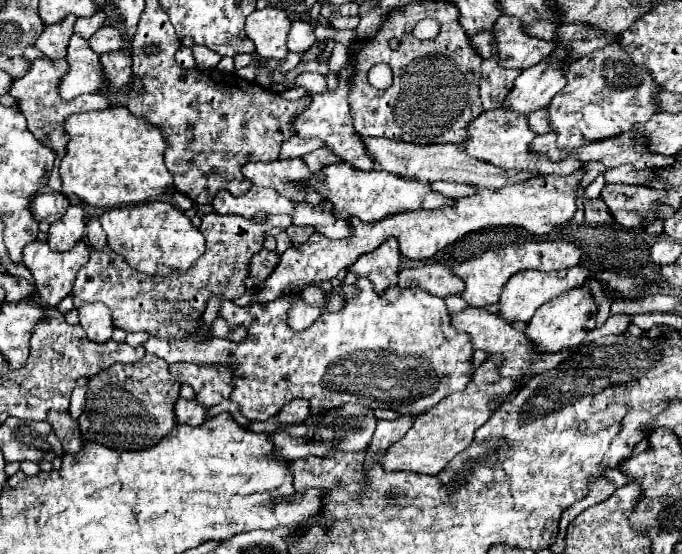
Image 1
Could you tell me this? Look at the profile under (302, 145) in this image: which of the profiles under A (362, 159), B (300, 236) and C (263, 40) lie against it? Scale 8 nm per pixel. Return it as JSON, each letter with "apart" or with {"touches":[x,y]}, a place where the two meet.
{"A":{"touches":[311,137]},"B":"apart","C":"apart"}

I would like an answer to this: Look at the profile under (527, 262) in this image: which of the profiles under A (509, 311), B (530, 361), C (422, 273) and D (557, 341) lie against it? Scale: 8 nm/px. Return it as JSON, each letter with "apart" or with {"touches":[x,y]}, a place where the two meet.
{"A":{"touches":[533,269]},"B":{"touches":[477,306]},"C":{"touches":[460,277]},"D":"apart"}

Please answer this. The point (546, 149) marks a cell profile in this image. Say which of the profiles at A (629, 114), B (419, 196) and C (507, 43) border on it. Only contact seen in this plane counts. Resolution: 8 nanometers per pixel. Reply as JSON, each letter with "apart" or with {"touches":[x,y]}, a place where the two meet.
{"A":{"touches":[556,142]},"B":"apart","C":"apart"}

